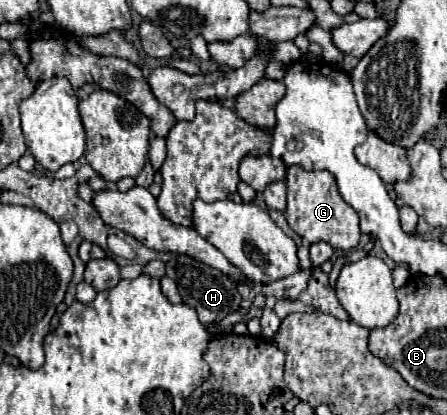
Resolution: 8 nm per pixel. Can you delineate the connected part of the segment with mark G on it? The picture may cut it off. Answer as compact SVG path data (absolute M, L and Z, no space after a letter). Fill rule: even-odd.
M290 166L286 170L286 186L288 186L288 206L286 206L286 220L288 226L308 240L314 242L328 242L334 250L354 250L360 240L360 224L356 210L348 206L340 192L336 178L330 172L306 172L300 166Z

